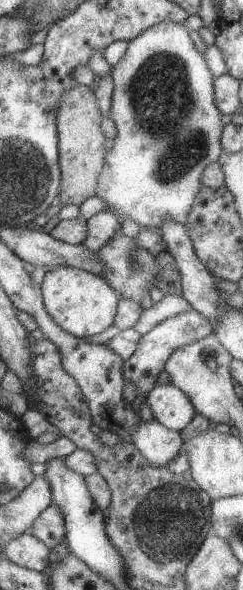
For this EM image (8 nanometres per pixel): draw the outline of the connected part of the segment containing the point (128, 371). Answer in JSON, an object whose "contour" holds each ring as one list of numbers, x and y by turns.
{"contour":[[195,309,165,319,141,337,134,355,124,361,124,379,137,386,138,394,149,394,157,386,158,375,164,371,164,364,175,349,203,340,211,333,214,333,212,323]]}

